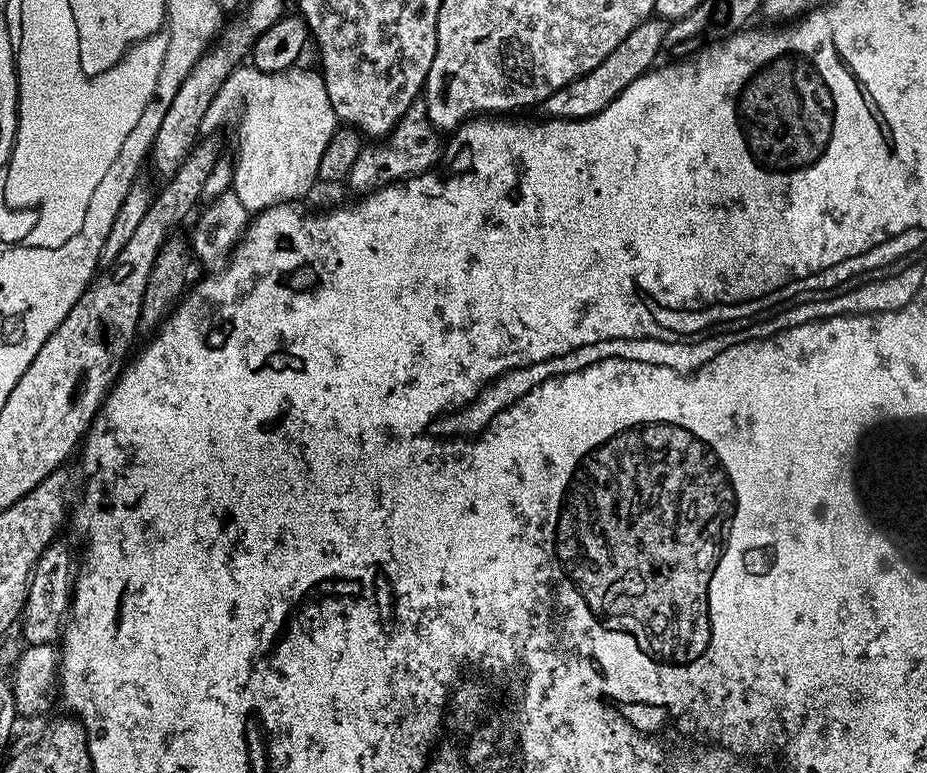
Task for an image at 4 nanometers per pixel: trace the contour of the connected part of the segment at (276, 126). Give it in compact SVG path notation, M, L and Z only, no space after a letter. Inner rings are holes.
M238 66L226 78L226 82L222 82L222 86L218 90L218 94L214 98L214 102L210 102L210 110L206 110L206 118L204 119L204 128L220 128L223 124L228 124L240 112L240 133L236 136L236 156L234 155L234 167L232 169L232 187L231 191L238 194L238 202L242 202L242 206L246 206L249 213L255 214L263 212L266 208L272 208L276 204L287 204L289 202L299 201L299 196L304 196L312 188L312 183L317 183L319 163L322 154L325 153L326 146L330 143L338 129L338 121L334 114L334 108L330 103L323 75L317 71L304 69L304 66L290 68L284 72L260 72L257 68L251 66Z

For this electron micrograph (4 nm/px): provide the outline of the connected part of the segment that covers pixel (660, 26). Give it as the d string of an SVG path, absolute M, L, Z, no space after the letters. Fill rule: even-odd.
M659 18L644 20L594 70L590 70L585 76L580 76L574 82L570 82L565 88L552 92L550 98L546 98L542 105L543 115L554 120L585 120L610 106L630 82L634 82L639 76L645 76L657 63L656 55L661 55L664 46L664 36L668 32L668 24Z

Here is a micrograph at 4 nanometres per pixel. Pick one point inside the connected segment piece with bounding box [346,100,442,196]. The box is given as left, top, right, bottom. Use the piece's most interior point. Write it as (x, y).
(413, 146)

